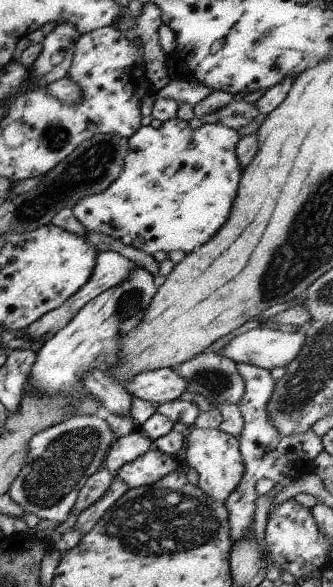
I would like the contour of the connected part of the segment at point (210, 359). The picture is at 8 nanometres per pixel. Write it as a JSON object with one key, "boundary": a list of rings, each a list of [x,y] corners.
{"boundary":[[[205,350],[195,359],[172,367],[173,371],[187,381],[187,391],[197,396],[212,399],[217,403],[237,404],[244,393],[241,374],[237,363],[231,358]]]}

